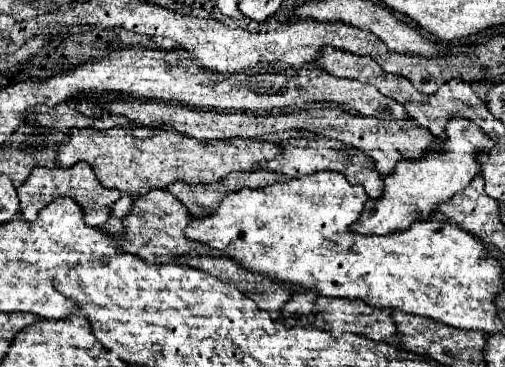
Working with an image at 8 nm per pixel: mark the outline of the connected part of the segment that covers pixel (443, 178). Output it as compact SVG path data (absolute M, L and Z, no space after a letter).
M455 114L445 126L445 140L437 140L431 148L425 150L425 156L419 160L401 160L395 170L385 176L385 190L381 198L369 198L363 206L361 218L351 226L357 234L393 234L407 230L417 220L429 220L441 202L453 198L455 192L463 190L477 174L481 166L477 154L487 150L489 136L477 128L475 122Z

